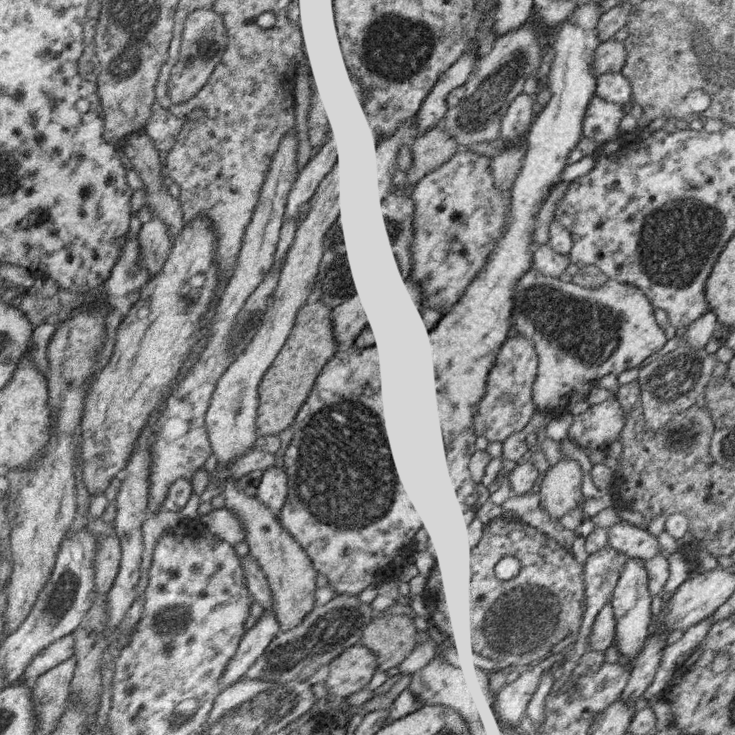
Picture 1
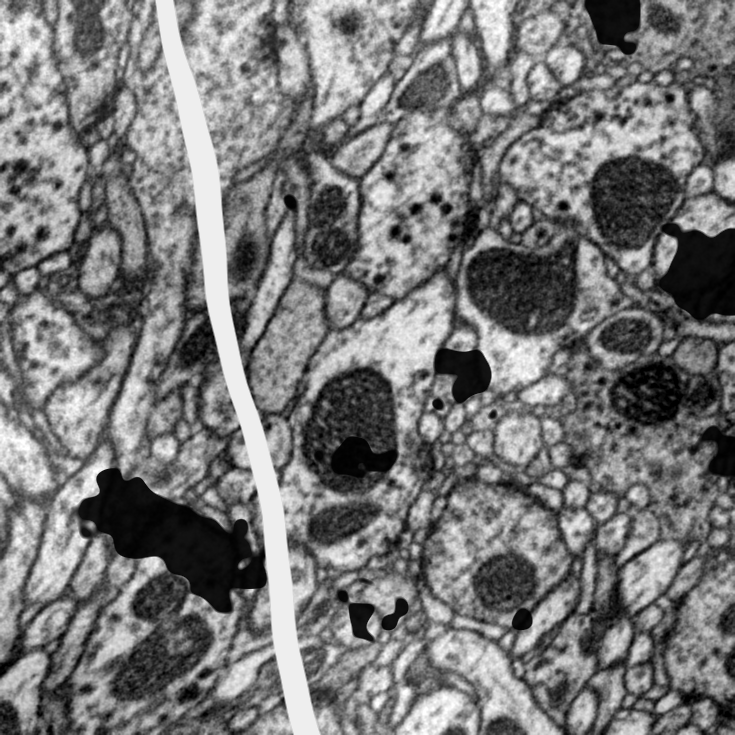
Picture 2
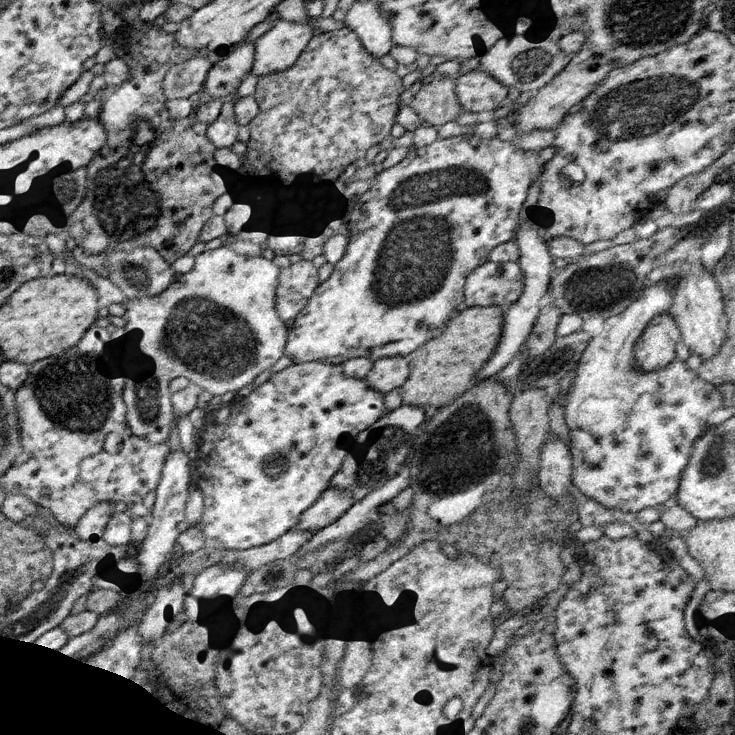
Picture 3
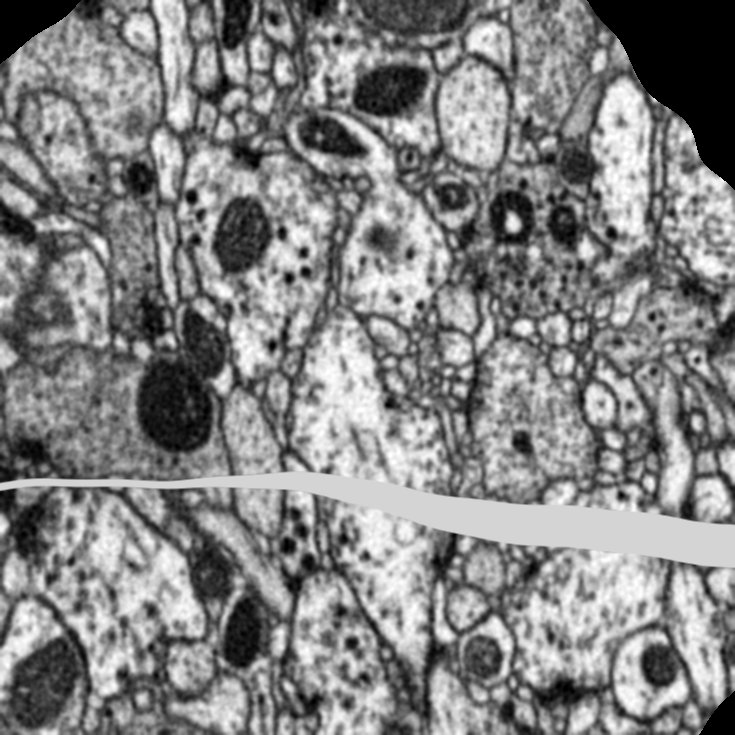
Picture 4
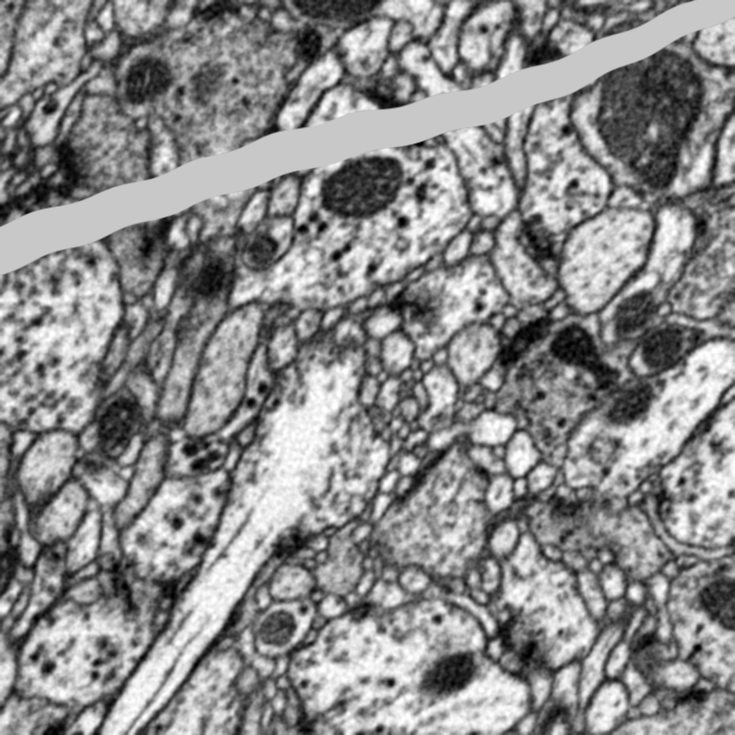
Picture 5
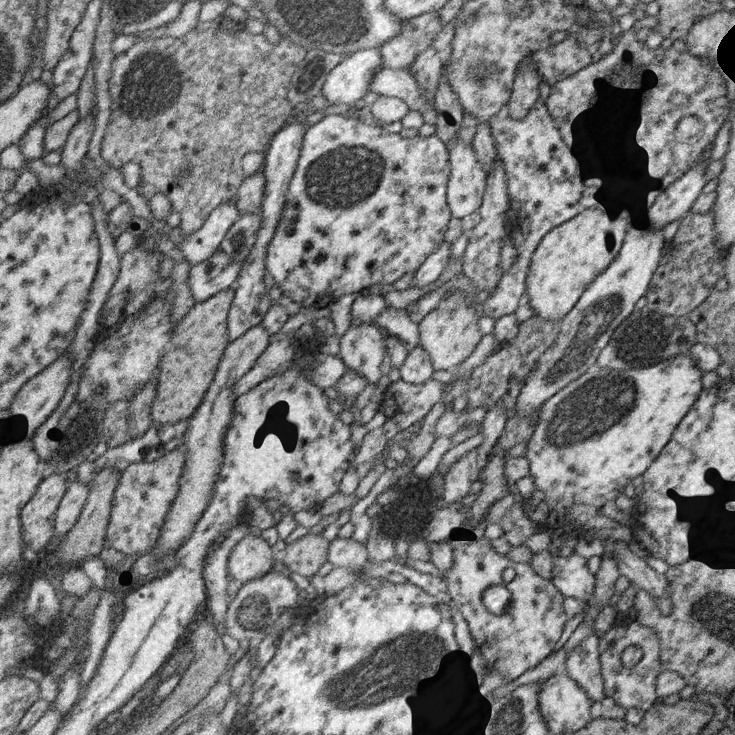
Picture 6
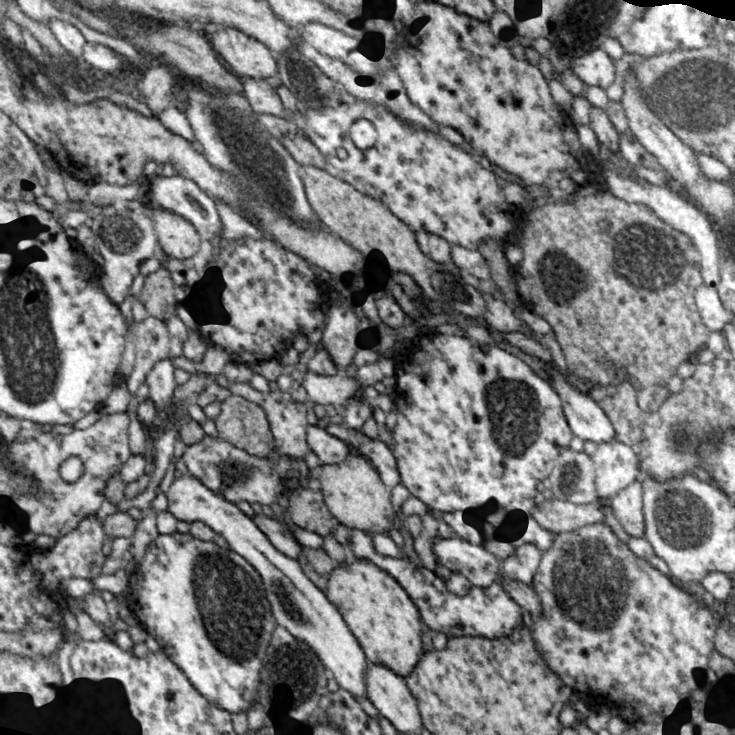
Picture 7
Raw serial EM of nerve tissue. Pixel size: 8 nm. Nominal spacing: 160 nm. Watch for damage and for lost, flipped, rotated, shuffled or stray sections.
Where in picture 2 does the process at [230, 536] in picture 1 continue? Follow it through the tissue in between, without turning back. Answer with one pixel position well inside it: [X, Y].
[237, 485]

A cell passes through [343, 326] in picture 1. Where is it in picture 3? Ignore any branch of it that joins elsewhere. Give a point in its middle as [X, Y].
[386, 373]

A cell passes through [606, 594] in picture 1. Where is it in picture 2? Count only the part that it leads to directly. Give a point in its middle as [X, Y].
[578, 525]

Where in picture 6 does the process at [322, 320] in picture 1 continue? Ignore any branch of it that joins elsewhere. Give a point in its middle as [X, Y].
[188, 368]

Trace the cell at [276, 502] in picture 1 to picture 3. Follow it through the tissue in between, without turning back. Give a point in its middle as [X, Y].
[495, 282]

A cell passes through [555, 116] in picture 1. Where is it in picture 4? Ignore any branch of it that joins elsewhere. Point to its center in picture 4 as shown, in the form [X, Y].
[383, 469]

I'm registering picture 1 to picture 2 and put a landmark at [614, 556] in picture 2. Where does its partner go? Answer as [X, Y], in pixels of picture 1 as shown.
[635, 596]

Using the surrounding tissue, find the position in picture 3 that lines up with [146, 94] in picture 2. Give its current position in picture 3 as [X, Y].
[474, 649]

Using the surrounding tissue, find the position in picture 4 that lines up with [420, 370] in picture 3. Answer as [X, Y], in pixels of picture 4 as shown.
[259, 404]

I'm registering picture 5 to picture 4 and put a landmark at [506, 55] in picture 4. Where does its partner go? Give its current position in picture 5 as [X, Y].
[689, 226]

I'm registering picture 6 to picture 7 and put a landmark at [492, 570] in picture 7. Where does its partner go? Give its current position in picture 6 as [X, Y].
[490, 167]

